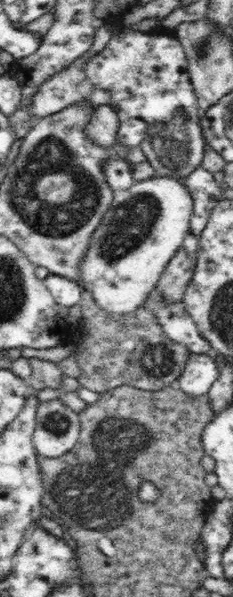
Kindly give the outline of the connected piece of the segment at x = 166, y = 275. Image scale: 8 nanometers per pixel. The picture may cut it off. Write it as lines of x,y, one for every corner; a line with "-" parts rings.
179,249
169,260
165,272
161,275
158,287
168,302
182,303
186,286
192,281
195,262
186,250

